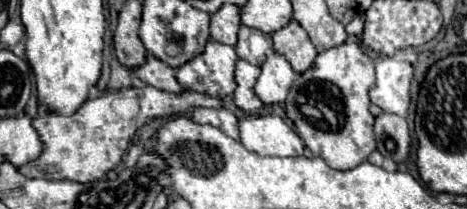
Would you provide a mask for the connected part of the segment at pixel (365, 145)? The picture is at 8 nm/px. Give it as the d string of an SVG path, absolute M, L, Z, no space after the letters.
M345 42L341 46L321 52L315 58L315 64L293 82L293 88L285 100L285 112L295 124L295 130L305 142L305 146L335 170L351 170L353 166L359 166L377 148L373 134L375 118L369 112L371 104L369 90L373 86L375 86L375 60L365 50L361 50L359 42Z

